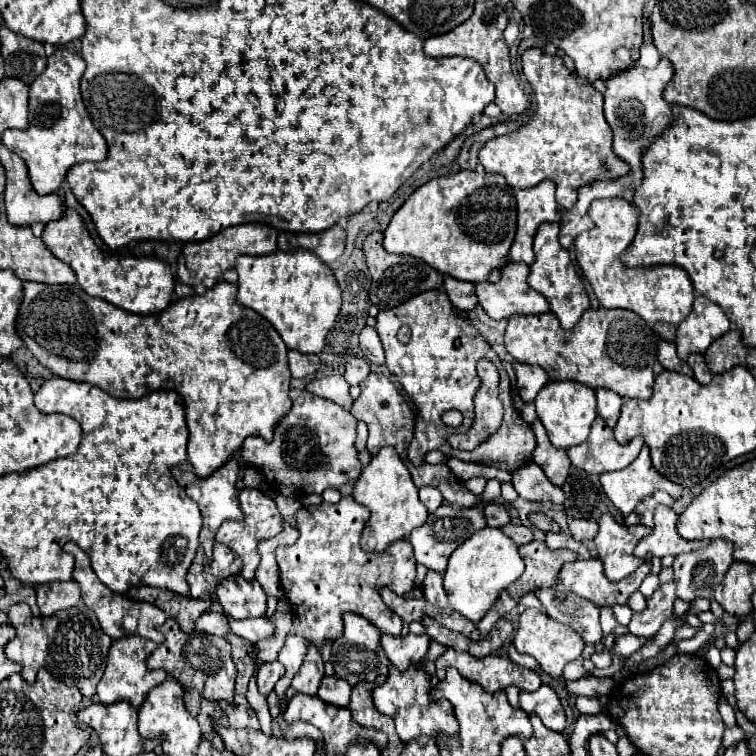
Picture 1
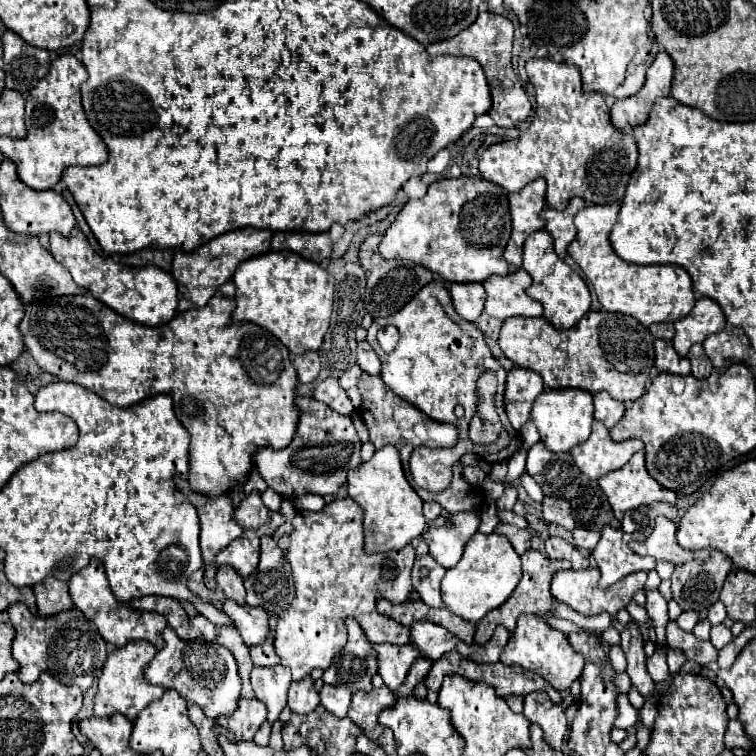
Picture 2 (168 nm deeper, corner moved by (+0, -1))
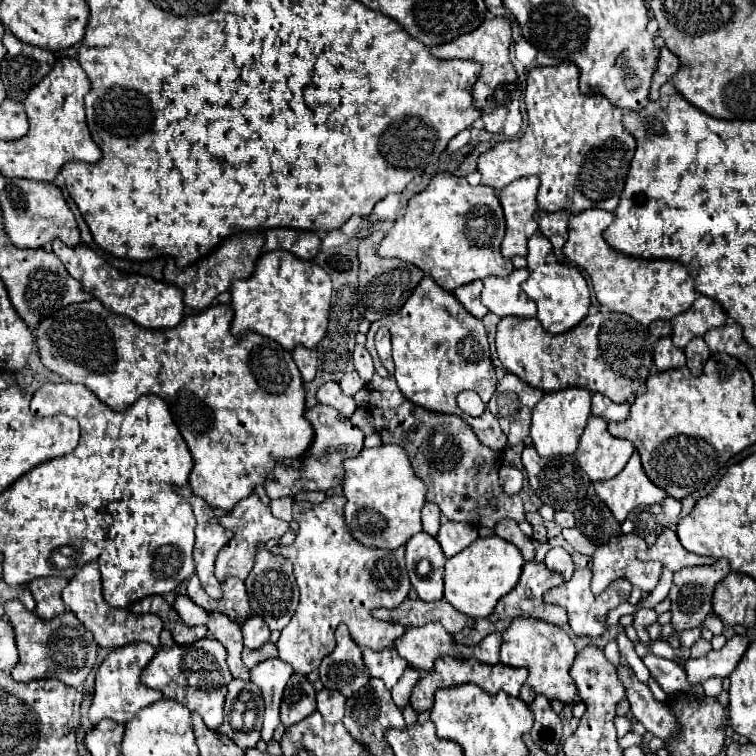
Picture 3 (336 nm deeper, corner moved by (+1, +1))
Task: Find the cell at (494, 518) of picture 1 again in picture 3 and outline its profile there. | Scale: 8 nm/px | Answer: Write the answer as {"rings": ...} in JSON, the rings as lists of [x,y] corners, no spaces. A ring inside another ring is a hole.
{"rings":[[[503,465],[499,469],[499,481],[501,481],[501,487],[505,489],[507,495],[517,495],[523,487],[523,473],[519,469]]]}

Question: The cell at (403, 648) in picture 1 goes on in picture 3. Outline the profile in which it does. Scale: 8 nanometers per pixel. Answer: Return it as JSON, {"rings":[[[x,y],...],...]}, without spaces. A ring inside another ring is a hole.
{"rings":[[[363,649],[363,661],[369,675],[379,677],[387,689],[391,689],[399,681],[399,677],[409,665],[395,649],[383,649],[383,651]]]}

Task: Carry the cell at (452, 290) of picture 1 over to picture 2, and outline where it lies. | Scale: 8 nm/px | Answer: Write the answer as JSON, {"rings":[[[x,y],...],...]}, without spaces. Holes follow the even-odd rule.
{"rings":[[[452,283],[450,285],[452,301],[456,313],[466,319],[466,321],[476,321],[480,313],[484,311],[484,301],[486,301],[486,291],[482,283]]]}

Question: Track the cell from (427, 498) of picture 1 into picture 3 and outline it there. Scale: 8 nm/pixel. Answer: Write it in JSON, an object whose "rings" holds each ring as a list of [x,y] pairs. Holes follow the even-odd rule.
{"rings":[[[425,503],[423,505],[423,515],[421,515],[423,531],[429,533],[431,537],[435,537],[437,531],[439,531],[439,517],[441,517],[441,511],[437,509],[435,503]]]}

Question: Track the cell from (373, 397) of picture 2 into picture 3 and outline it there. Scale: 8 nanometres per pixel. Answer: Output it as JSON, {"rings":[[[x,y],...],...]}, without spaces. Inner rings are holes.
{"rings":[[[379,377],[365,385],[369,391],[369,411],[375,421],[375,433],[383,443],[401,445],[407,449],[415,475],[427,485],[427,501],[439,505],[441,513],[451,521],[465,521],[483,527],[495,527],[501,519],[525,519],[523,501],[519,495],[505,495],[497,481],[497,455],[481,445],[471,427],[457,415],[433,413],[413,405],[403,397],[393,377]],[[437,437],[443,437],[443,443]]]}

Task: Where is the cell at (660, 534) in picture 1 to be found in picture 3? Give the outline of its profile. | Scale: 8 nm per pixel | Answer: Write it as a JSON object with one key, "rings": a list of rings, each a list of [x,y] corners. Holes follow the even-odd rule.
{"rings":[[[663,529],[657,535],[655,543],[647,551],[639,551],[637,555],[639,555],[639,559],[645,559],[645,561],[651,561],[651,559],[661,561],[671,571],[679,571],[679,569],[691,567],[691,565],[711,565],[711,563],[715,563],[713,557],[693,555],[687,549],[683,549],[675,531],[671,531],[671,529]]]}

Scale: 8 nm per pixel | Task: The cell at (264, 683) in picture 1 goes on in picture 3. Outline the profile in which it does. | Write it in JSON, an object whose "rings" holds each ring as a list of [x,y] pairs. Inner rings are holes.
{"rings":[[[269,659],[253,667],[251,671],[251,681],[261,689],[263,699],[265,699],[265,717],[263,717],[263,731],[261,739],[271,741],[275,727],[279,725],[279,707],[281,707],[281,697],[283,689],[293,675],[293,667],[279,659]]]}

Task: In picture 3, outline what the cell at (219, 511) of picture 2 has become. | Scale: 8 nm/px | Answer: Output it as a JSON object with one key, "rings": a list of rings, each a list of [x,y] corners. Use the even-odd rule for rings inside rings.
{"rings":[[[181,489],[181,495],[185,495],[185,499],[191,503],[193,513],[197,517],[197,529],[195,529],[197,539],[195,539],[195,551],[193,551],[193,559],[197,565],[195,571],[207,595],[213,599],[219,599],[221,587],[213,575],[213,565],[215,565],[215,557],[219,549],[229,541],[231,533],[223,529],[219,521],[215,521],[213,507],[205,499],[193,495],[189,489]]]}

